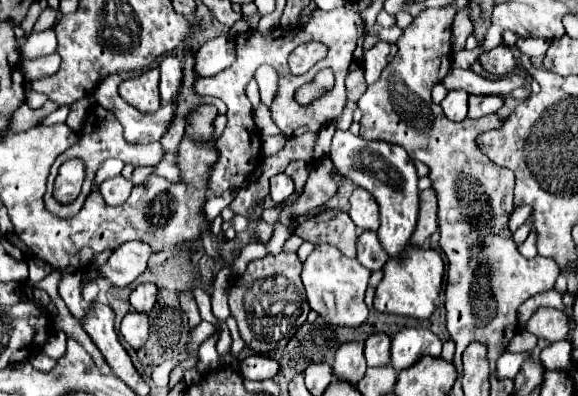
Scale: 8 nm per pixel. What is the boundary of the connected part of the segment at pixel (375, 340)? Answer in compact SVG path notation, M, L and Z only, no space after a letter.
M375 332L365 340L365 360L367 366L387 366L389 364L391 338L385 332Z

